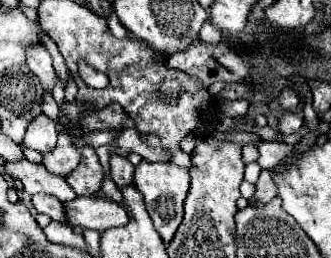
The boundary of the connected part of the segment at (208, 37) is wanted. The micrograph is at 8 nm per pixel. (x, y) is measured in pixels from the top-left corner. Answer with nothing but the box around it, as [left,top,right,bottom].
[200,22,221,44]

